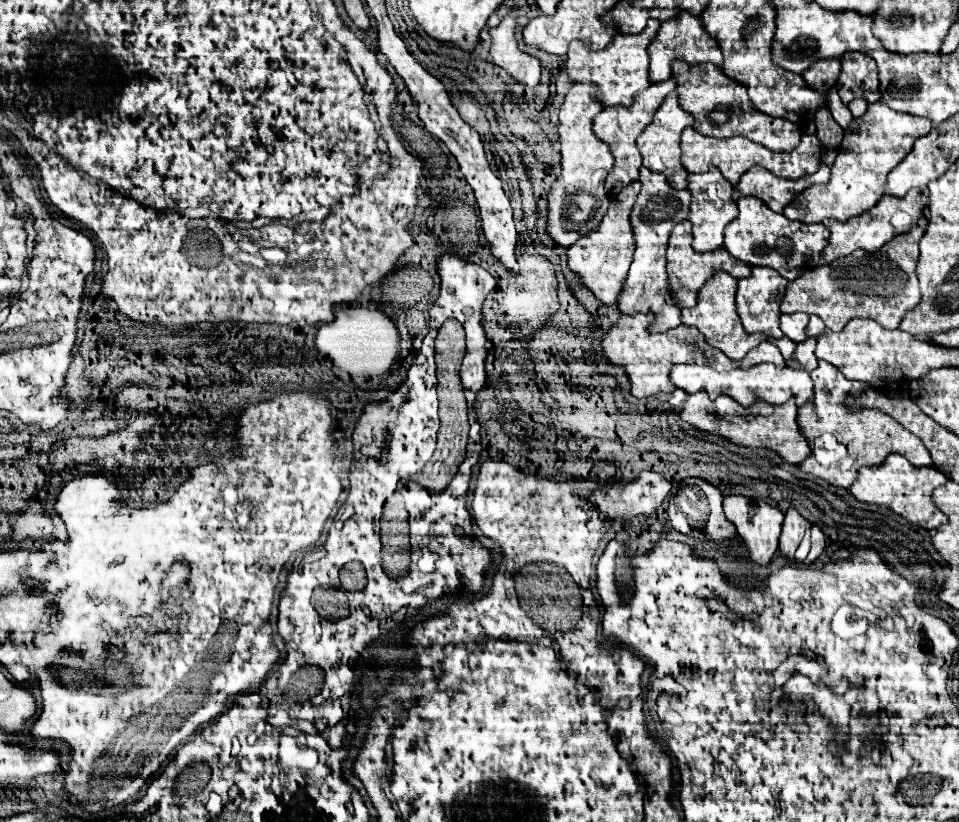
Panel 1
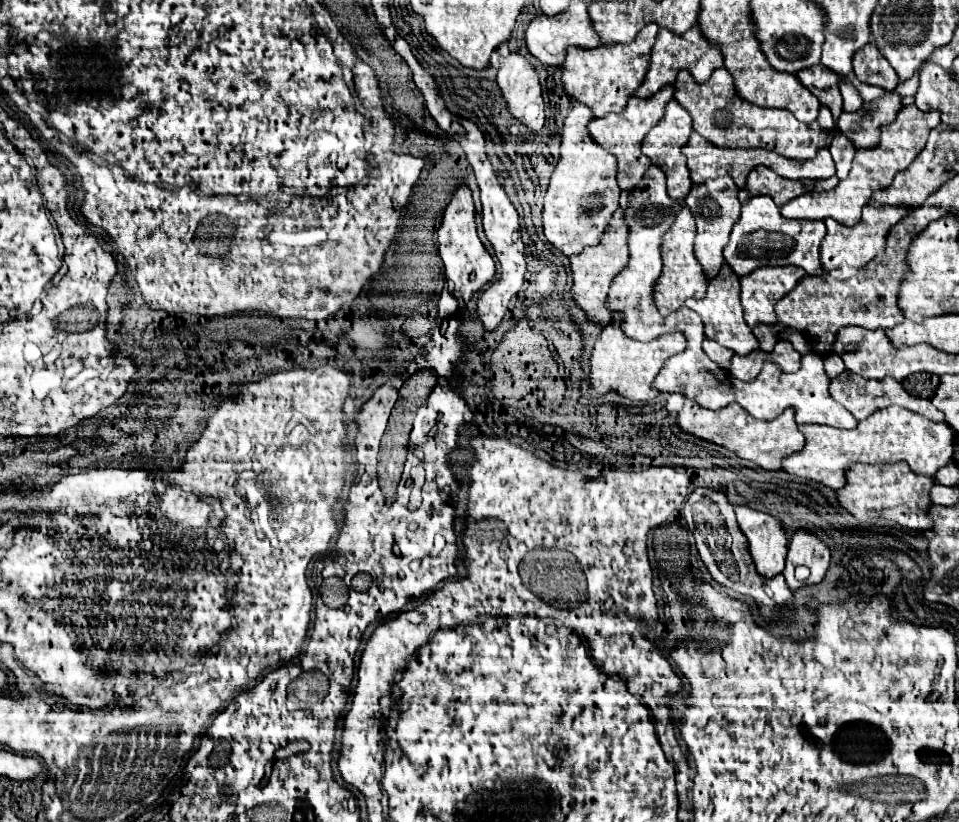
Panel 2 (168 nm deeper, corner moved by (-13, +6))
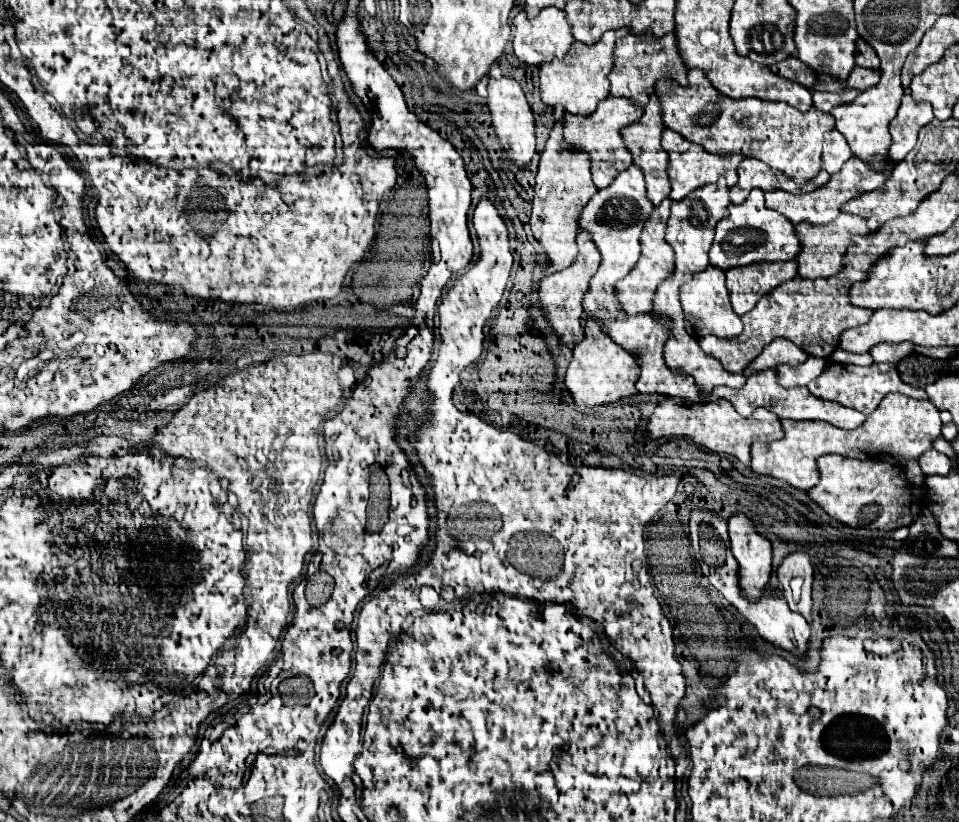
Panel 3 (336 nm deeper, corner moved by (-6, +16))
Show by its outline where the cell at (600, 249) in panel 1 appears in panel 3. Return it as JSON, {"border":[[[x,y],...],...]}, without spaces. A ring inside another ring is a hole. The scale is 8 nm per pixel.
{"border":[[[579,232],[577,234],[577,246],[579,246],[579,254],[577,258],[571,262],[571,266],[543,278],[541,282],[541,290],[539,290],[539,300],[541,306],[545,308],[545,316],[551,320],[551,326],[555,330],[555,334],[559,336],[561,342],[573,342],[577,344],[579,340],[583,340],[583,296],[589,288],[591,276],[597,272],[599,268],[599,248],[595,248],[595,242],[591,240],[591,232]]]}

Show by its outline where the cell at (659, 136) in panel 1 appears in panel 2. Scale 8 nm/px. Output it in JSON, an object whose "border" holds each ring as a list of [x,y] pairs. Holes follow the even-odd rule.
{"border":[[[670,100],[666,104],[666,112],[662,116],[662,120],[648,132],[648,136],[642,142],[642,152],[652,160],[654,166],[662,168],[668,180],[668,194],[672,200],[684,200],[686,194],[690,192],[690,170],[686,170],[686,158],[682,158],[682,146],[686,142],[686,138],[692,132],[692,122],[690,122],[690,114],[686,114],[686,110],[682,110],[682,106],[678,106],[678,102]]]}

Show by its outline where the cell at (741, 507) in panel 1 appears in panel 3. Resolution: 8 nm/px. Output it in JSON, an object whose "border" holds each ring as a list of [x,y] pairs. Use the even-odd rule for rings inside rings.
{"border":[[[745,514],[729,518],[731,552],[739,562],[739,586],[749,600],[757,600],[771,576],[771,542],[755,530],[755,522]]]}

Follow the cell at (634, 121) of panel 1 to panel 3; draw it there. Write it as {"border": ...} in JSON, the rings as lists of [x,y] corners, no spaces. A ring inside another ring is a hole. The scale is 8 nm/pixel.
{"border":[[[609,96],[607,100],[599,102],[597,110],[591,116],[565,116],[565,144],[569,148],[583,148],[591,154],[591,174],[597,188],[607,188],[619,172],[627,170],[633,164],[631,152],[627,152],[627,146],[623,144],[621,130],[627,124],[633,124],[639,114],[643,114],[641,106],[631,104],[631,100]]]}

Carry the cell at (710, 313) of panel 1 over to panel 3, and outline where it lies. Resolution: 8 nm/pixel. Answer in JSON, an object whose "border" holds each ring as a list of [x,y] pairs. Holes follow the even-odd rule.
{"border":[[[709,266],[707,270],[695,274],[693,280],[681,288],[681,304],[685,312],[687,332],[691,332],[695,338],[701,338],[705,334],[715,334],[719,338],[733,338],[739,336],[739,332],[743,330],[741,318],[731,308],[729,294],[725,288],[725,272],[721,268]]]}

